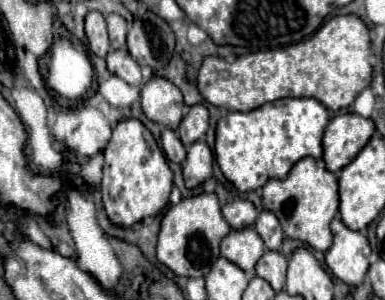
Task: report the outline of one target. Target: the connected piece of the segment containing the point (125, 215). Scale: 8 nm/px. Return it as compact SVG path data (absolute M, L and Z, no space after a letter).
M120 120L112 130L112 138L104 148L104 178L100 190L108 218L122 228L132 226L146 216L158 214L168 204L172 170L154 136L140 120Z

